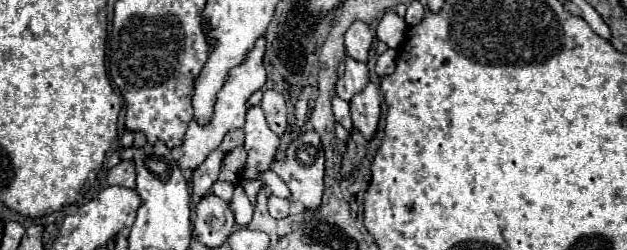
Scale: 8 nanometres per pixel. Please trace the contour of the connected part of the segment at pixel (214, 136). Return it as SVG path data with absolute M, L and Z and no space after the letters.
M259 37L253 45L253 49L245 55L243 63L233 67L229 73L227 73L227 79L221 87L221 91L217 93L217 101L215 101L215 107L213 107L213 115L211 115L211 121L207 125L199 125L195 119L189 123L187 127L187 133L185 133L185 141L181 145L181 151L183 151L183 157L177 161L179 169L181 171L195 171L211 151L215 151L223 137L233 131L233 129L239 129L243 127L243 121L245 121L245 113L247 113L247 101L249 97L263 89L265 81L267 81L267 73L265 73L265 67L263 67L263 57L265 57L265 37Z

